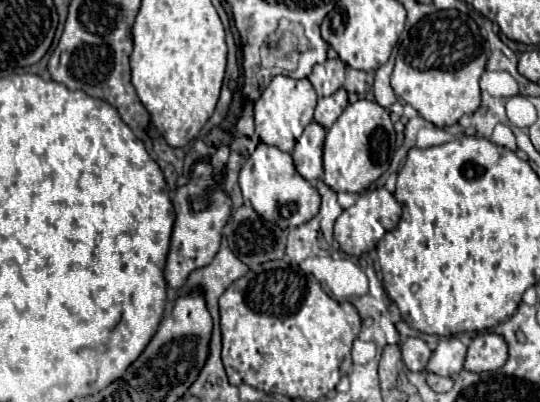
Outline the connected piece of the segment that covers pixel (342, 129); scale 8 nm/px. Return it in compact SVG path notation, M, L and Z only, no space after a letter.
M360 98L354 104L348 104L346 110L342 112L342 116L330 126L330 130L326 134L326 142L324 142L324 182L330 188L334 188L336 192L340 192L340 190L352 192L352 194L364 192L370 184L374 184L388 170L394 136L396 136L396 132L394 132L394 124L390 120L390 114L378 102Z

